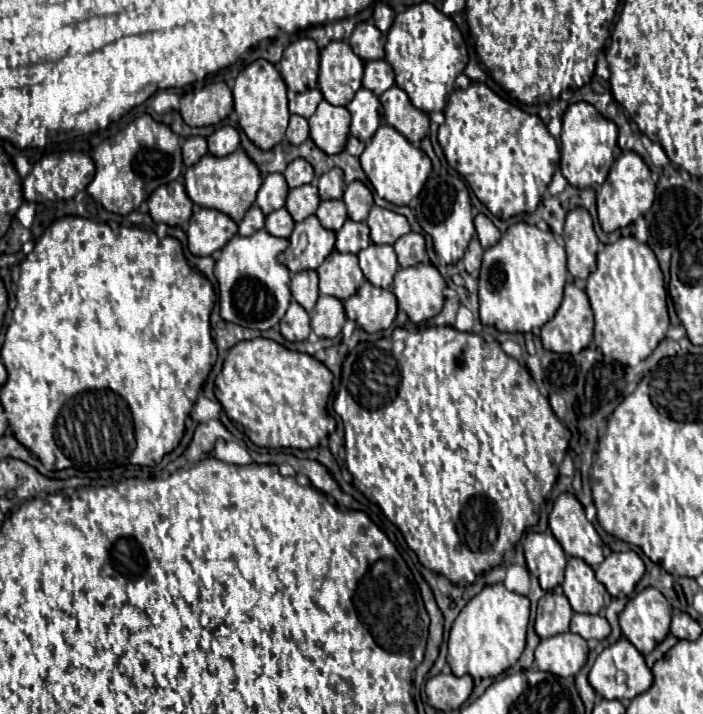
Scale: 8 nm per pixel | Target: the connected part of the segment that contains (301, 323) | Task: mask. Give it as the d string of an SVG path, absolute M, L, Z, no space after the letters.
M291 301L285 317L281 319L281 335L291 341L291 343L297 343L297 341L307 341L311 333L311 327L309 327L309 313L297 305L297 301Z

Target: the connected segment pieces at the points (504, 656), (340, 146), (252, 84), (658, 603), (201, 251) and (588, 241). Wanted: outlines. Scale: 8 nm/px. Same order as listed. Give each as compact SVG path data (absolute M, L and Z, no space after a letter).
M503 583L497 585L489 585L485 587L479 595L475 595L457 615L451 633L449 633L449 655L447 655L447 663L451 667L451 671L461 677L461 675L471 675L473 679L483 679L483 677L497 677L503 671L507 671L509 667L513 667L517 663L517 659L521 657L525 649L525 631L527 631L527 623L529 623L529 599L513 593L509 589L505 589Z
M321 101L317 111L309 117L309 129L313 143L327 155L339 155L345 151L351 117L345 107L335 107Z
M257 59L237 75L233 87L233 99L235 99L235 113L239 117L239 125L255 147L267 151L283 139L289 123L287 87L279 71L269 61Z
M647 587L627 601L619 625L637 651L649 655L669 633L671 607L657 589Z
M195 207L193 217L189 219L187 239L189 251L197 257L209 257L215 251L223 249L237 235L237 223L217 209Z
M573 209L565 219L565 249L567 249L567 269L573 277L587 279L595 269L595 255L599 249L599 239L593 231L591 215L585 209Z

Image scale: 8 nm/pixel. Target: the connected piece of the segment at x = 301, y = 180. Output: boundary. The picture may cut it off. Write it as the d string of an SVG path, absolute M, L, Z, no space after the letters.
M297 159L287 165L287 171L283 173L283 177L285 177L289 189L307 185L313 181L313 167L305 159Z

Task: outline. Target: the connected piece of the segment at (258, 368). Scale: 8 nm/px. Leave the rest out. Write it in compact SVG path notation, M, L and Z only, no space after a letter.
M257 337L239 341L229 349L223 369L215 379L215 397L229 421L255 445L269 449L313 449L336 428L334 418L327 413L333 391L331 383L333 373L315 357Z

